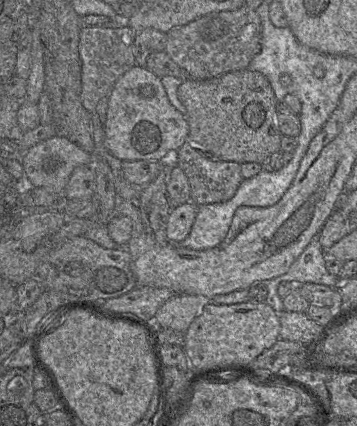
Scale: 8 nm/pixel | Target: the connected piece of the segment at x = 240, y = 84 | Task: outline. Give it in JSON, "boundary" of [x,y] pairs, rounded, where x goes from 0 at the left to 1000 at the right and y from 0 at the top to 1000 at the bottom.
{"boundary":[[[689,160],[577,188],[521,183],[496,221],[521,256],[527,329],[577,364],[669,385],[737,385],[787,350],[790,315],[773,291],[776,232],[734,171]]]}

